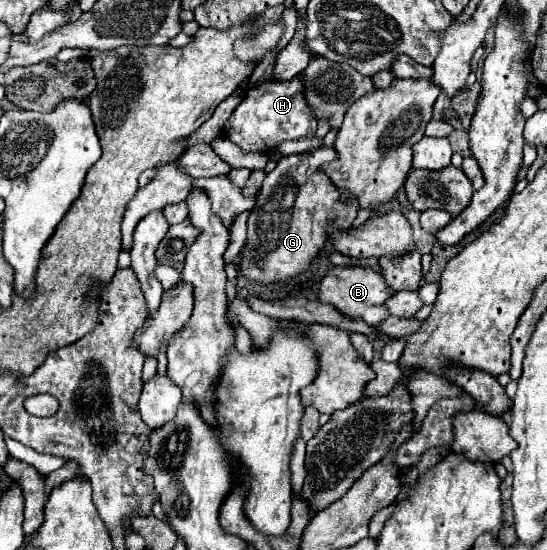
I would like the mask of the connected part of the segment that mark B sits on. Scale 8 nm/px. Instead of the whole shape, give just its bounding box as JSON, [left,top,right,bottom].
[319,267,393,325]

